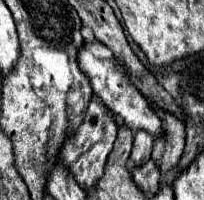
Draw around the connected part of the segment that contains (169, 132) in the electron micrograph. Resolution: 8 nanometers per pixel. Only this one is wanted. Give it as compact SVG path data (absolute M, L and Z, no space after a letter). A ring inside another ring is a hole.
M156 108L160 120L162 120L162 138L154 142L154 152L152 152L152 160L158 162L160 170L166 172L170 168L176 166L176 162L182 156L184 150L184 120L180 120L178 116Z

